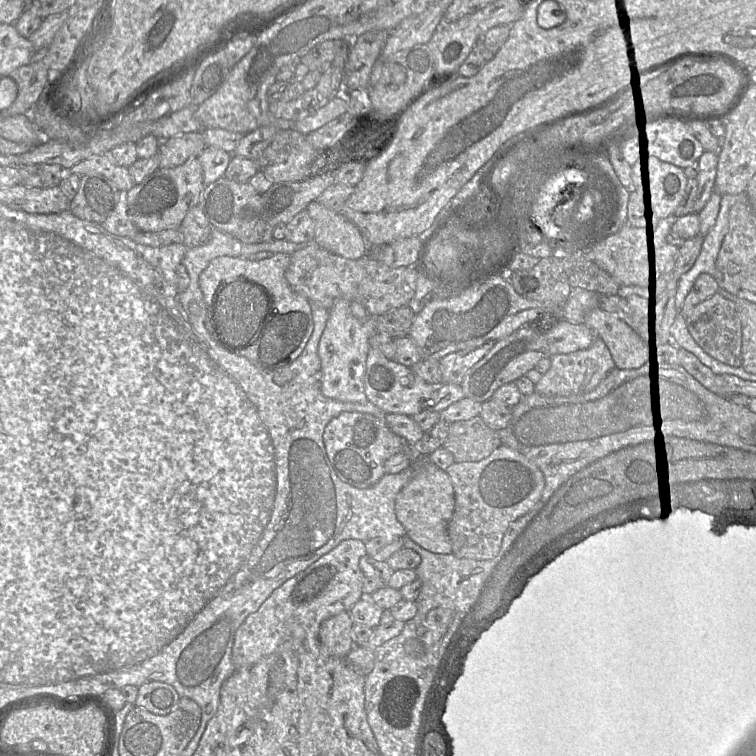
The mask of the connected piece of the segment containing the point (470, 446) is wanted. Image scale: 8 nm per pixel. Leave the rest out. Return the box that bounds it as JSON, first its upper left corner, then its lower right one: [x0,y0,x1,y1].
[442,415,501,463]

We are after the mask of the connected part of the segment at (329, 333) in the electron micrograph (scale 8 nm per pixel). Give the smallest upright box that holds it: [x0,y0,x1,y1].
[318,300,370,403]

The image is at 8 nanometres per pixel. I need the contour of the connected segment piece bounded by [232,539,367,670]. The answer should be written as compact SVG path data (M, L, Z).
M347 539L319 557L315 562L276 588L260 608L247 616L235 633L232 661L236 670L250 667L274 653L297 648L319 647L318 633L321 623L351 607L363 596L365 575L359 567L359 560L366 555L364 541Z

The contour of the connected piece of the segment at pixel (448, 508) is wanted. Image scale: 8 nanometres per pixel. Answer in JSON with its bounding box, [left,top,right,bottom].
[395,463,454,554]

